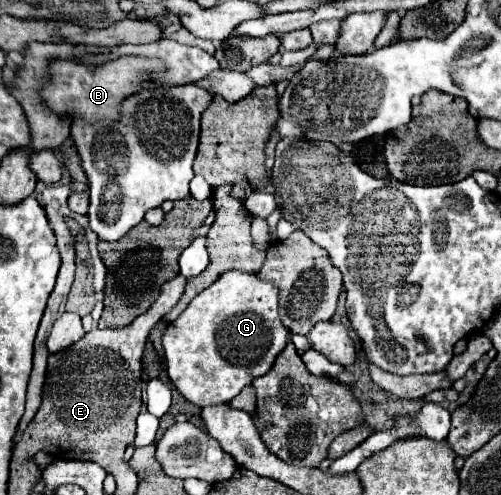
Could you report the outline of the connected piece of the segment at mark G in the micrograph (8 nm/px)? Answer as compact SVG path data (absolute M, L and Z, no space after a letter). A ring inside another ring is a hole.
M230 271L198 293L182 315L168 323L162 345L166 371L174 387L194 405L232 401L256 377L270 371L290 333L278 317L278 289L258 275Z

